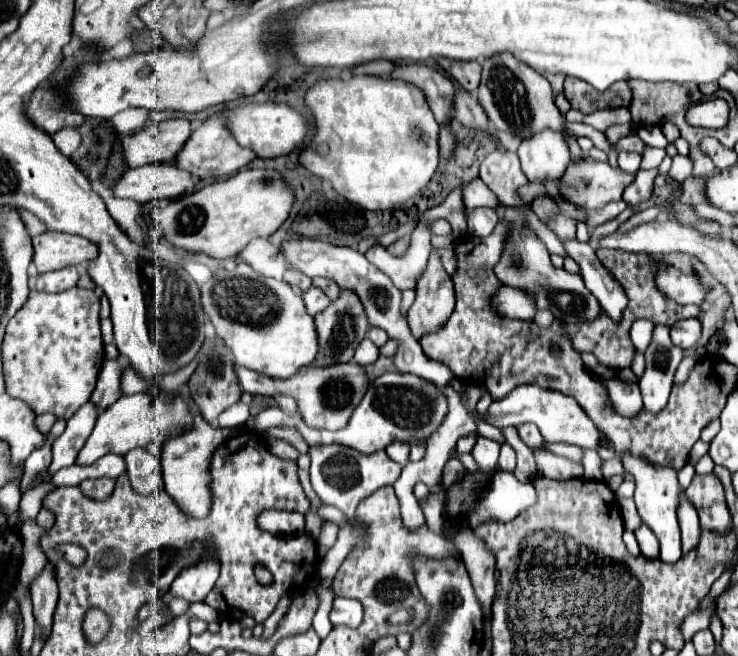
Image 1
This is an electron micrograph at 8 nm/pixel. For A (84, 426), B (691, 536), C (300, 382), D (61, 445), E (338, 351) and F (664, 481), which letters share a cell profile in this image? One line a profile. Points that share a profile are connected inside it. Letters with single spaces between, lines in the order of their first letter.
A D
B
C
E
F

